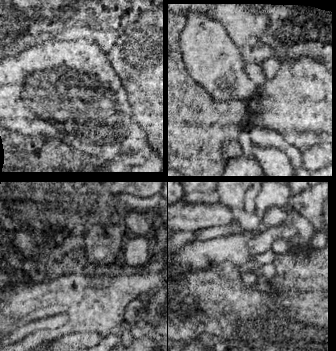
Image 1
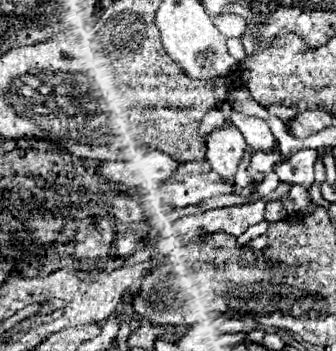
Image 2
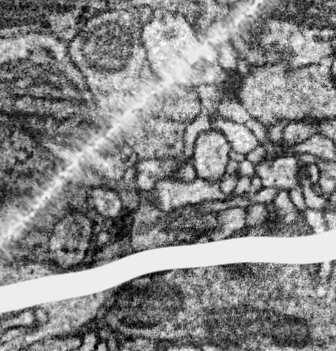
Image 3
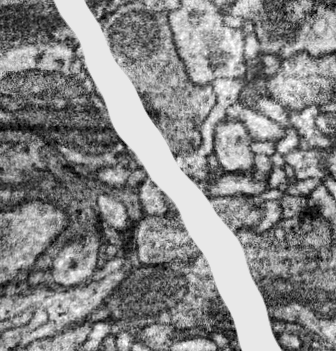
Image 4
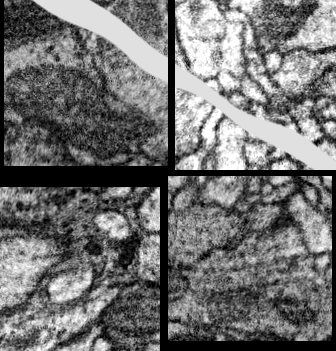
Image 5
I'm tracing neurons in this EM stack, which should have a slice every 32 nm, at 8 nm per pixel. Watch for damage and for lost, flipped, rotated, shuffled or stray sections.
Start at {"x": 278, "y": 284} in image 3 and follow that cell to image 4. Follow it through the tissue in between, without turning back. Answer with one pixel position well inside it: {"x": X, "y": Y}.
{"x": 296, "y": 273}

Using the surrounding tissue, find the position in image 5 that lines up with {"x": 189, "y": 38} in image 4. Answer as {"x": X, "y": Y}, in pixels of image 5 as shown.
{"x": 190, "y": 31}

